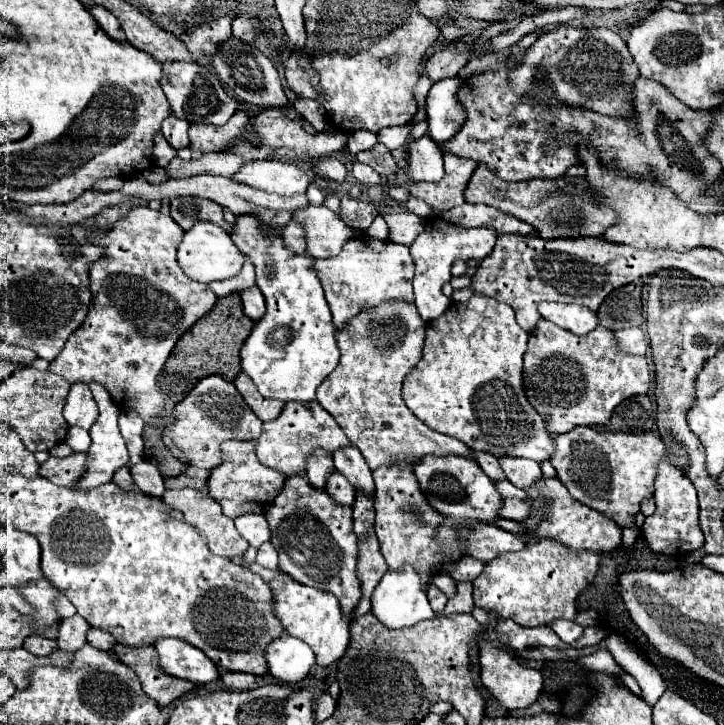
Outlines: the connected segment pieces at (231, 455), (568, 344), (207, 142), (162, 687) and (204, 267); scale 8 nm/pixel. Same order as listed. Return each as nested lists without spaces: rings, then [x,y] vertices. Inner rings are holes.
[[[230,439],[222,443],[222,463],[210,471],[208,477],[208,493],[214,497],[220,505],[226,517],[236,519],[246,513],[264,513],[264,499],[266,499],[266,509],[272,507],[276,495],[282,491],[284,477],[280,471],[274,471],[266,465],[260,463],[256,457],[256,439],[252,441],[238,441]]]
[[[540,319],[530,331],[522,367],[524,391],[530,405],[542,415],[552,435],[572,431],[578,425],[608,423],[614,407],[630,395],[648,393],[650,369],[646,357],[622,355],[614,347],[612,331],[598,325],[588,335],[574,335],[548,319]]]
[[[236,111],[228,123],[216,127],[206,123],[190,125],[190,149],[198,153],[220,153],[228,149],[228,145],[242,135],[244,125],[248,123],[248,113]]]
[[[116,643],[114,653],[124,665],[128,665],[138,675],[142,683],[142,691],[148,697],[156,699],[162,707],[196,687],[194,683],[186,683],[186,679],[174,679],[172,675],[164,673],[158,663],[158,653],[154,645],[124,647]]]
[[[200,221],[184,233],[182,243],[178,247],[178,263],[190,279],[202,281],[202,283],[212,283],[212,281],[220,281],[220,279],[238,275],[242,269],[242,263],[244,263],[244,255],[238,251],[234,241],[222,227],[218,227],[210,221]]]

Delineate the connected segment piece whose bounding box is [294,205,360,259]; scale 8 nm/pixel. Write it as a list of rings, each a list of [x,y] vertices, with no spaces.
[[[312,205],[306,211],[296,211],[294,219],[304,225],[308,243],[306,251],[316,259],[338,255],[348,239],[360,235],[360,231],[342,223],[338,215],[324,205]]]

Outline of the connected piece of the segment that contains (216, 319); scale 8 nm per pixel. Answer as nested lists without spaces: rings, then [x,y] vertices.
[[[240,293],[226,295],[216,301],[212,311],[208,311],[204,317],[200,317],[188,333],[184,333],[178,343],[174,345],[174,351],[170,353],[166,361],[166,369],[158,375],[158,385],[162,393],[166,395],[166,411],[170,411],[176,403],[182,401],[186,391],[190,391],[202,377],[208,377],[212,373],[222,375],[226,381],[232,381],[240,373],[240,349],[244,341],[248,339],[250,331],[254,327],[254,321],[244,315]]]

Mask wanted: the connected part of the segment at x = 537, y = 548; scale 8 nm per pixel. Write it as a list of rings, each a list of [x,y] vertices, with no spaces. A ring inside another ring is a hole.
[[[542,539],[536,543],[528,543],[522,551],[516,553],[502,553],[498,559],[492,559],[482,571],[478,579],[474,579],[474,603],[480,605],[486,611],[498,613],[502,619],[514,619],[514,623],[522,627],[540,627],[548,625],[550,621],[556,619],[574,619],[576,615],[576,597],[578,593],[594,579],[598,571],[600,555],[592,551],[582,551],[582,553],[572,553],[568,547],[552,541],[552,539]]]

